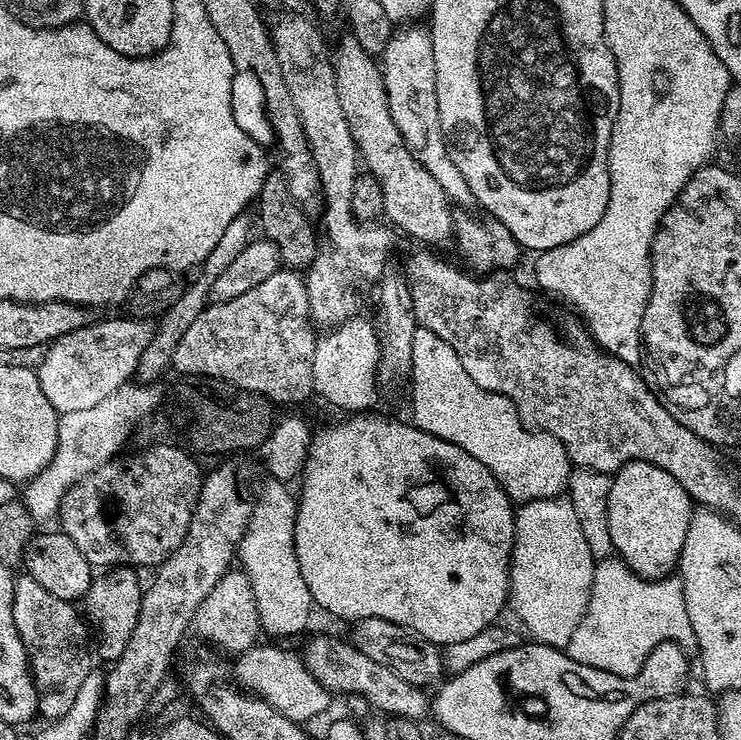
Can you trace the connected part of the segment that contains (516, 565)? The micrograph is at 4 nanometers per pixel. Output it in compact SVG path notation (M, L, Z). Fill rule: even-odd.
M567 495L523 501L515 514L512 561L508 564L510 612L512 608L535 643L567 649L582 614L586 614L597 561L586 546L586 534L582 534Z

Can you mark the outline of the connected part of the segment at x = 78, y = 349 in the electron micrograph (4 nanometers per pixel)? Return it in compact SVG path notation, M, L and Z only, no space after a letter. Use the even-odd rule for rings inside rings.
M116 316L113 320L89 322L86 327L62 334L62 338L48 345L46 358L36 369L42 394L54 406L57 414L74 410L99 408L104 400L111 400L136 375L138 358L150 346L154 324L148 320L131 320Z

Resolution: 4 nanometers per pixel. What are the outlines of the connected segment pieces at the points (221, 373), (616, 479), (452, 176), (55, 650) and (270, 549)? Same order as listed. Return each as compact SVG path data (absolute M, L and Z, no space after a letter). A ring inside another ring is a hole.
M281 270L270 274L266 282L254 286L247 294L230 298L228 302L212 302L204 307L186 334L182 334L178 350L174 350L172 368L184 376L213 376L225 380L242 390L265 396L276 406L300 404L303 400L313 399L314 350L318 336L312 333L314 325L309 310L308 286L299 271Z
M630 462L622 466L612 476L610 498L608 499L608 517L610 518L610 538L615 555L647 580L662 580L679 565L682 554L682 542L686 542L686 530L690 530L690 518L694 511L694 502L682 490L682 482L674 474L666 474L650 462Z
M416 26L397 27L382 53L382 71L390 114L394 117L394 126L398 126L398 134L402 134L414 158L422 162L422 166L430 170L430 174L434 174L434 182L442 186L449 201L457 205L458 203L471 205L472 191L470 186L466 186L466 178L462 178L462 170L458 170L454 162L440 125L432 34L427 27L412 27Z
M30 575L21 576L13 581L12 588L15 629L27 652L29 671L37 690L37 711L43 719L53 721L70 710L79 687L92 671L88 626L71 601L55 597Z
M269 479L264 497L252 505L252 517L248 529L238 545L238 564L248 576L254 590L254 602L258 606L261 629L272 636L296 636L308 624L314 613L312 595L298 570L298 558L294 546L297 497L288 493L289 485Z

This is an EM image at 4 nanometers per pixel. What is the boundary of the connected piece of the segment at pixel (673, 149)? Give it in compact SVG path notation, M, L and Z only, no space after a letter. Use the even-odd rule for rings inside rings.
M632 92L630 102L620 102L616 116L624 116L624 124L622 128L612 128L618 132L610 134L610 202L606 214L602 214L594 230L586 230L586 234L574 238L574 242L554 246L535 257L537 286L545 288L552 296L561 296L574 311L580 312L581 318L588 323L587 331L592 339L609 356L633 366L642 360L640 327L652 289L652 239L666 210L678 199L686 182L713 159L716 138L721 135L722 110L698 110L696 126L694 118L682 118L680 112L676 112L676 104L678 100L662 96L662 92Z

